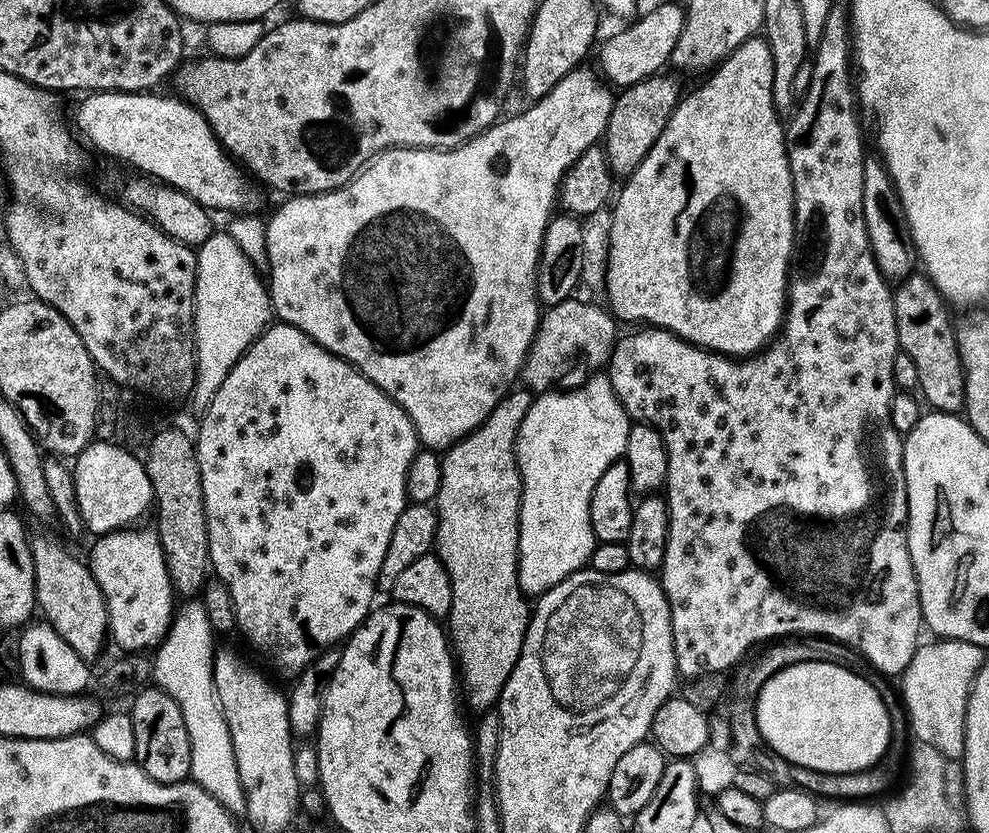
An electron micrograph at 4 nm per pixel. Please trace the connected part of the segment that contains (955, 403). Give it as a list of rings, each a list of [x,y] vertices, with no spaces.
[[[913,272],[904,281],[901,281],[893,291],[893,304],[895,306],[895,328],[897,347],[904,353],[909,354],[914,361],[918,371],[919,391],[922,390],[923,399],[933,411],[957,415],[964,405],[964,374],[957,352],[954,336],[953,321],[949,320],[949,309],[943,297],[931,284],[927,275]]]

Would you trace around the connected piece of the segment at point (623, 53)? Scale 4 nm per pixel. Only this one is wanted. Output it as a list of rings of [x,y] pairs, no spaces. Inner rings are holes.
[[[660,4],[649,16],[641,15],[635,22],[621,27],[624,29],[614,33],[600,48],[599,71],[603,79],[609,85],[623,90],[648,76],[657,75],[663,69],[660,67],[671,61],[674,46],[682,34],[684,14],[685,9],[681,5],[679,8],[676,4]]]

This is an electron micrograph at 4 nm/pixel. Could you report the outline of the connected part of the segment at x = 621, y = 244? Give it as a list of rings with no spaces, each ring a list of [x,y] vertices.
[[[754,35],[742,46],[734,49],[727,58],[716,65],[712,76],[701,88],[685,95],[677,104],[672,116],[666,122],[658,142],[642,158],[631,176],[623,181],[624,189],[620,192],[616,204],[612,206],[612,230],[608,240],[608,260],[606,262],[605,295],[612,314],[619,320],[640,320],[642,324],[663,328],[681,339],[700,348],[732,358],[744,358],[764,350],[779,333],[787,303],[788,265],[791,263],[793,218],[793,184],[788,151],[784,145],[785,125],[779,124],[778,113],[774,106],[774,58],[770,54],[767,40]]]

